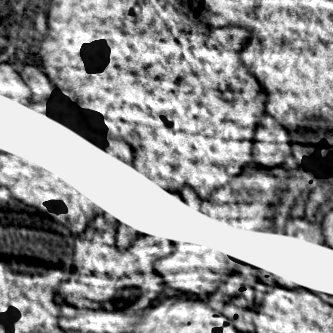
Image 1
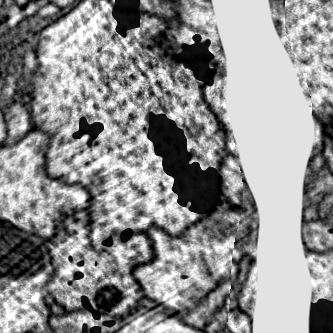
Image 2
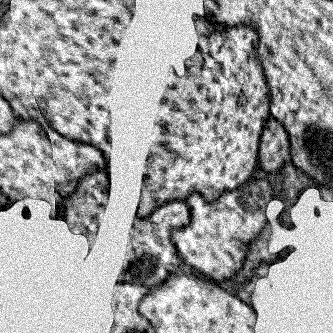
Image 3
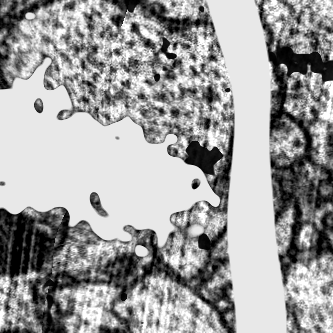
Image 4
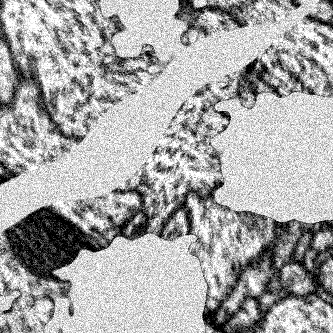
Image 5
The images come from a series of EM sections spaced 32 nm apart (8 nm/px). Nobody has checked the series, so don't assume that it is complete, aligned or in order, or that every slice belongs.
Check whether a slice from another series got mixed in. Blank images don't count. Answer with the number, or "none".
none

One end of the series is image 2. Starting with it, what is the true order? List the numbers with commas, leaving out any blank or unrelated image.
2, 1, 5, 3, 4

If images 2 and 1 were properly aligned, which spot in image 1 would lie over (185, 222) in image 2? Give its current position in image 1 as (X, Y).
(215, 185)

